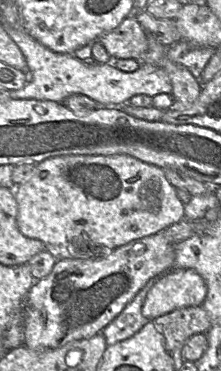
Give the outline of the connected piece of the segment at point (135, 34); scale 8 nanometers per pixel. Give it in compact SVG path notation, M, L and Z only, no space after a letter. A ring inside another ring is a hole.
M128 16L97 41L103 44L112 59L138 60L148 48L147 34L135 16Z

